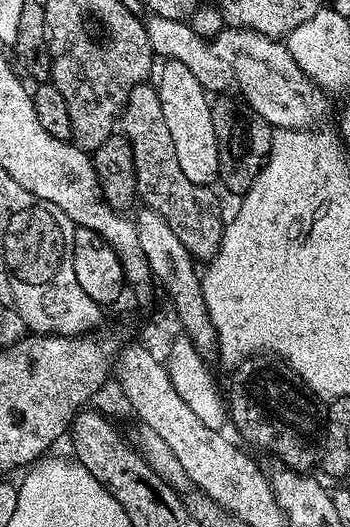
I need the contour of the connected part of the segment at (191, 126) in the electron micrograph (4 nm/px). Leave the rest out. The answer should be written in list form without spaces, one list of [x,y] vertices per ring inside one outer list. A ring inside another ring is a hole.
[[[165,60],[162,65],[161,77],[155,80],[155,87],[159,102],[163,106],[163,118],[167,122],[167,130],[171,130],[171,142],[175,145],[179,166],[183,169],[183,175],[190,182],[206,186],[212,185],[214,183],[212,180],[218,179],[219,150],[215,142],[215,126],[211,122],[211,100],[210,97],[205,97],[206,85],[201,84],[199,78],[195,78],[195,74],[191,74],[191,70],[187,70],[187,66],[183,66],[183,62]]]

